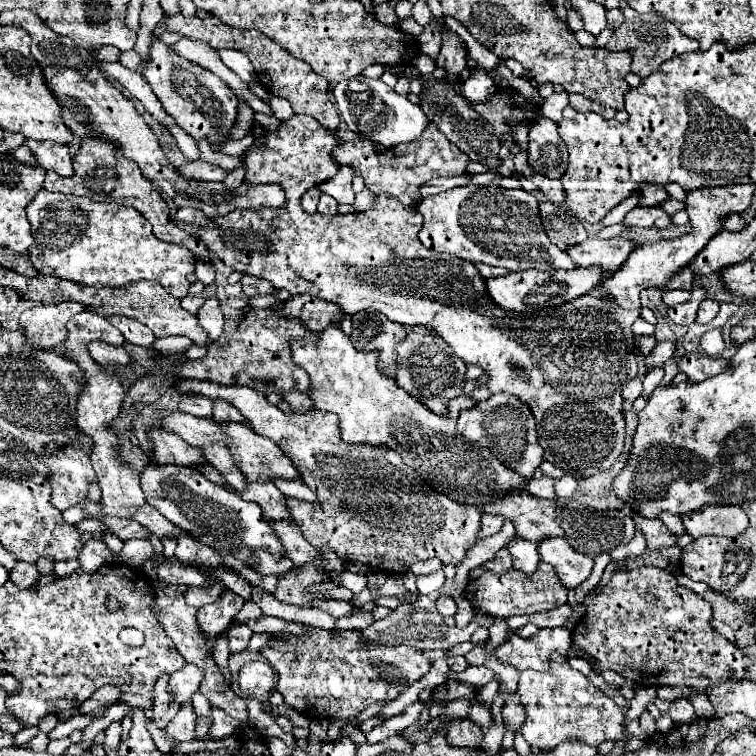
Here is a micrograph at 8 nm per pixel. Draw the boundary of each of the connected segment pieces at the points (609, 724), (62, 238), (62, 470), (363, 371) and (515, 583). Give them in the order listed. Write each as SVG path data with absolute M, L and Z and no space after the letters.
M553 654L547 672L521 672L517 694L527 714L521 732L529 746L541 746L543 750L549 750L565 738L577 738L591 746L599 746L603 740L617 742L623 738L621 708L611 702L611 698L605 696L597 686L593 686L589 676L573 670L569 660L561 658L561 654Z
M39 190L33 202L27 206L27 218L31 222L31 234L35 238L33 250L29 250L31 264L47 276L57 276L63 280L71 280L83 286L125 286L129 282L147 278L159 282L169 294L175 298L183 298L189 292L187 276L195 272L195 258L177 244L161 242L153 232L149 222L145 222L143 214L121 204L99 204L89 200L87 196L71 196L61 192Z
M79 432L79 438L75 438L71 444L59 448L53 454L37 454L39 462L45 464L51 474L47 476L47 482L53 488L53 506L57 510L67 510L71 506L75 506L77 502L81 502L83 498L87 498L87 484L95 480L95 472L91 468L91 448L93 448L93 440L87 434Z
M327 326L323 332L317 334L317 342L295 342L293 346L293 360L307 370L311 378L309 398L313 400L313 406L317 410L333 412L339 416L339 428L341 438L351 444L373 444L373 446L389 446L399 452L399 456L407 462L407 466L413 466L413 470L429 482L431 488L441 490L449 498L453 498L459 504L475 504L483 506L503 492L509 492L511 488L525 488L527 480L523 480L519 474L513 474L507 466L497 462L497 458L489 452L489 448L477 446L475 442L469 442L467 438L461 438L455 430L453 418L443 418L433 412L429 412L421 402L417 402L413 396L409 396L405 390L397 388L395 380L387 374L381 374L377 368L377 350L375 352L363 352L357 350L351 342L351 338L341 330L341 326Z
M541 562L541 566L537 566L537 574L531 576L521 574L521 570L517 568L511 568L503 574L493 574L487 570L477 580L471 580L467 584L465 598L471 602L473 608L487 610L493 616L509 618L513 614L535 614L535 612L545 612L561 604L567 604L567 590L559 582L553 566Z

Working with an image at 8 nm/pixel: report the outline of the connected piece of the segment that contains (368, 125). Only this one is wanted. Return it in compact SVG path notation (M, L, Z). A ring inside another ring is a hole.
M363 74L337 82L333 88L333 96L337 100L341 118L345 120L347 128L357 132L363 138L383 144L385 148L393 148L397 144L417 140L421 136L421 132L425 130L425 126L429 124L427 116L423 114L423 110L419 106L415 106L405 96L391 90L381 80L373 80Z

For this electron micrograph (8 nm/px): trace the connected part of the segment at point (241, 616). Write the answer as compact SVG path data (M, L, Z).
M245 600L245 604L243 604L241 612L233 618L233 624L241 624L241 622L245 622L245 620L259 618L259 616L261 616L261 612L257 610L257 604L255 604L253 600Z

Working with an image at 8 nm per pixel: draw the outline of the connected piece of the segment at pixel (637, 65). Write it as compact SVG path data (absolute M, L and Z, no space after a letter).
M647 12L647 14L639 14L637 18L625 20L609 38L607 48L611 52L619 52L619 50L629 50L633 54L633 64L631 64L631 72L639 74L641 78L647 78L649 74L653 74L655 70L659 70L659 66L675 56L687 54L687 52L695 52L699 50L699 42L695 38L689 38L685 34L681 34L673 22L659 18L657 12Z

